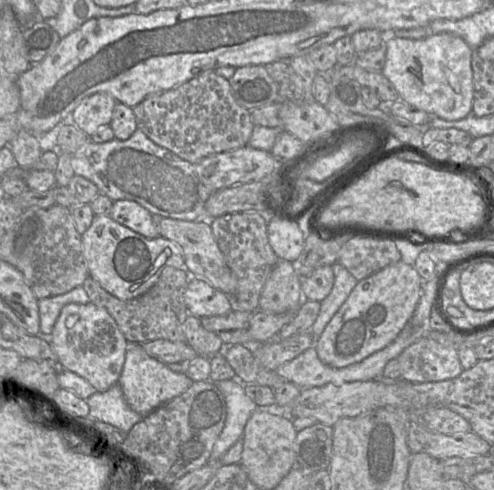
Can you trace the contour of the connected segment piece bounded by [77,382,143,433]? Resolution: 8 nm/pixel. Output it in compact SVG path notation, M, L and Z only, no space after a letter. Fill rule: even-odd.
M118 382L104 392L96 391L86 402L90 408L89 415L77 418L83 422L94 424L102 421L129 433L143 419L129 406Z

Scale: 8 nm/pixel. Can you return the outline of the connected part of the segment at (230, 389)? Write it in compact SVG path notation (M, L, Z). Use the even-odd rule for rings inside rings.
M238 375L214 383L224 396L227 416L207 464L219 464L221 456L243 436L249 418L257 409L256 404L246 395L245 385L239 381Z

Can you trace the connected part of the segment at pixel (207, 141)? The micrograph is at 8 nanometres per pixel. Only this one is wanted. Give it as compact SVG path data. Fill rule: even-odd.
M214 71L204 72L171 90L150 95L132 109L137 129L155 144L192 164L212 154L248 145L254 127L250 110L237 103L229 81Z

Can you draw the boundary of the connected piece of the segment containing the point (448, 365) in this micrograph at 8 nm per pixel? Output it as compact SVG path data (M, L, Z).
M421 338L397 357L400 380L426 383L457 377L463 371L458 350L429 338Z

